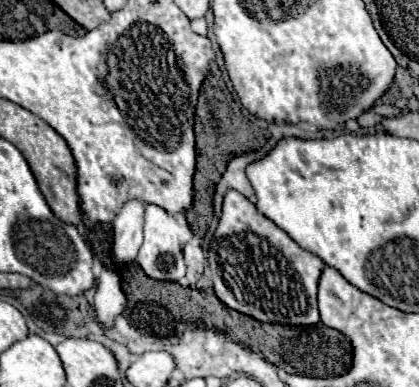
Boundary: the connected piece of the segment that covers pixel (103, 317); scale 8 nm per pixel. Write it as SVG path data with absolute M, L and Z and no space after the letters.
M103 268L97 282L95 312L105 328L111 328L115 318L125 310L125 294L121 290L121 276L117 270Z

